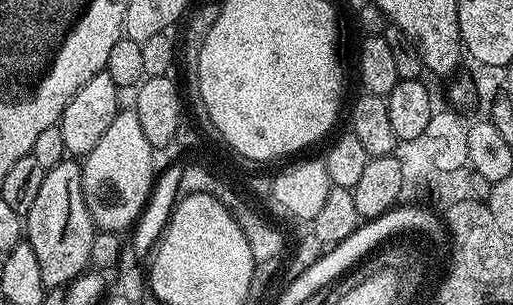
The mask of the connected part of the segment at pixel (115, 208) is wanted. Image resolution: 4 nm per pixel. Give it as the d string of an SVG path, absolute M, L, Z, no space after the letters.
M136 111L118 112L111 127L107 127L107 132L103 134L103 139L95 143L95 151L84 157L81 166L87 211L91 211L93 224L98 230L121 233L137 221L154 188L153 156L155 150L143 133Z

